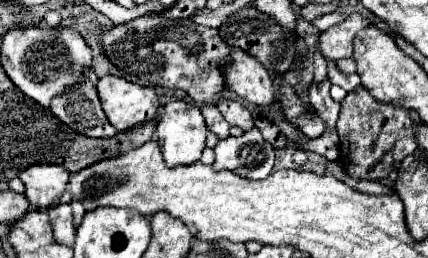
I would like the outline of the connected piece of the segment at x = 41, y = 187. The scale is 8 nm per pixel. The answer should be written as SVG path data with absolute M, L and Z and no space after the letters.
M36 164L20 172L20 180L26 184L26 198L32 208L46 210L50 208L66 190L68 184L68 170L62 166L48 166Z

